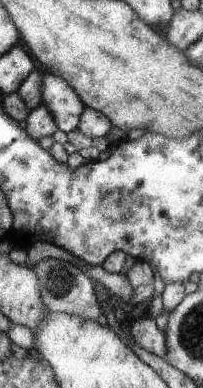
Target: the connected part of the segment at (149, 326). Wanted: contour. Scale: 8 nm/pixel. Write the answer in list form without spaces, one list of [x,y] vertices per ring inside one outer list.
[[[148,315],[129,322],[130,337],[135,344],[155,355],[165,358],[168,345],[165,345],[165,335],[159,331],[155,321]]]

